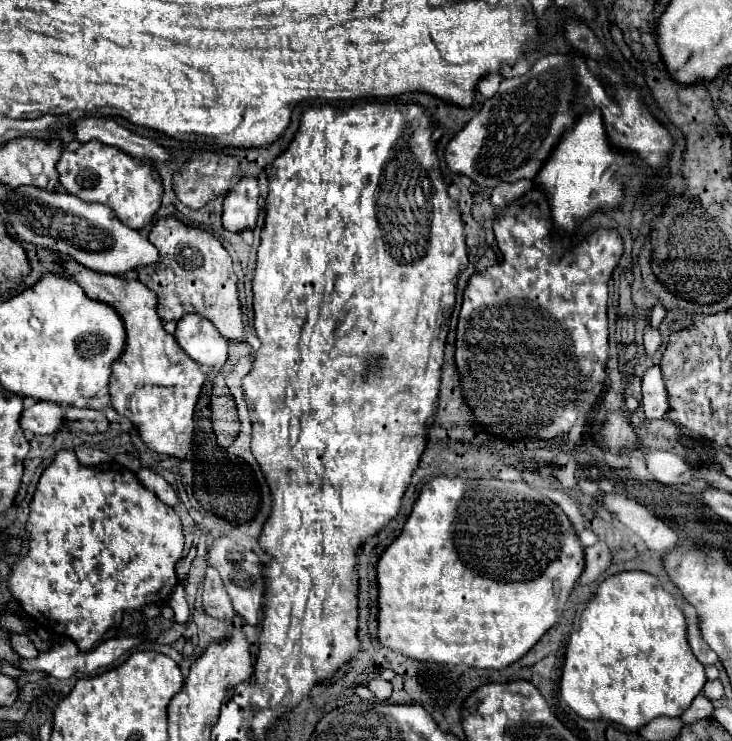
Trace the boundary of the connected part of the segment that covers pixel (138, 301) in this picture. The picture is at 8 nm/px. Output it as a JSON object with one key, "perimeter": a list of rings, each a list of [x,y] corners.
{"perimeter":[[[70,257],[58,261],[62,269],[78,281],[86,297],[110,305],[122,319],[126,329],[126,347],[120,361],[112,363],[110,399],[112,407],[126,415],[138,429],[146,447],[156,453],[184,459],[190,451],[194,435],[194,407],[204,383],[202,369],[178,347],[176,339],[164,331],[156,313],[158,297],[138,279],[122,279],[120,275],[102,275],[80,267]]]}

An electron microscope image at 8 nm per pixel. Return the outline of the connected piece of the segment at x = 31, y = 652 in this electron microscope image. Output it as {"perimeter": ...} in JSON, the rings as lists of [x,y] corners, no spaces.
{"perimeter":[[[10,633],[10,641],[14,645],[14,651],[24,657],[24,659],[32,659],[38,655],[38,649],[34,647],[34,643],[30,641],[28,635],[22,635],[22,633]]]}

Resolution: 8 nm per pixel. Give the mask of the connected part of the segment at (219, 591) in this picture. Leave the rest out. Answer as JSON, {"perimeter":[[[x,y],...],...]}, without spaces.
{"perimeter":[[[212,567],[206,569],[206,579],[204,579],[204,587],[202,587],[202,599],[204,599],[204,611],[214,617],[214,619],[232,619],[234,617],[234,607],[232,601],[226,593],[226,587],[218,575],[218,571],[214,571]]]}

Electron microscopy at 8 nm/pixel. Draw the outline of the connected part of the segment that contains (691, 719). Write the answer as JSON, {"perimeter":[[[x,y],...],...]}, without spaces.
{"perimeter":[[[698,695],[698,697],[692,701],[692,705],[684,711],[684,715],[680,715],[680,719],[682,719],[684,725],[692,725],[692,723],[696,723],[696,721],[700,721],[700,719],[712,717],[712,709],[714,709],[714,705],[712,705],[704,695]]]}

